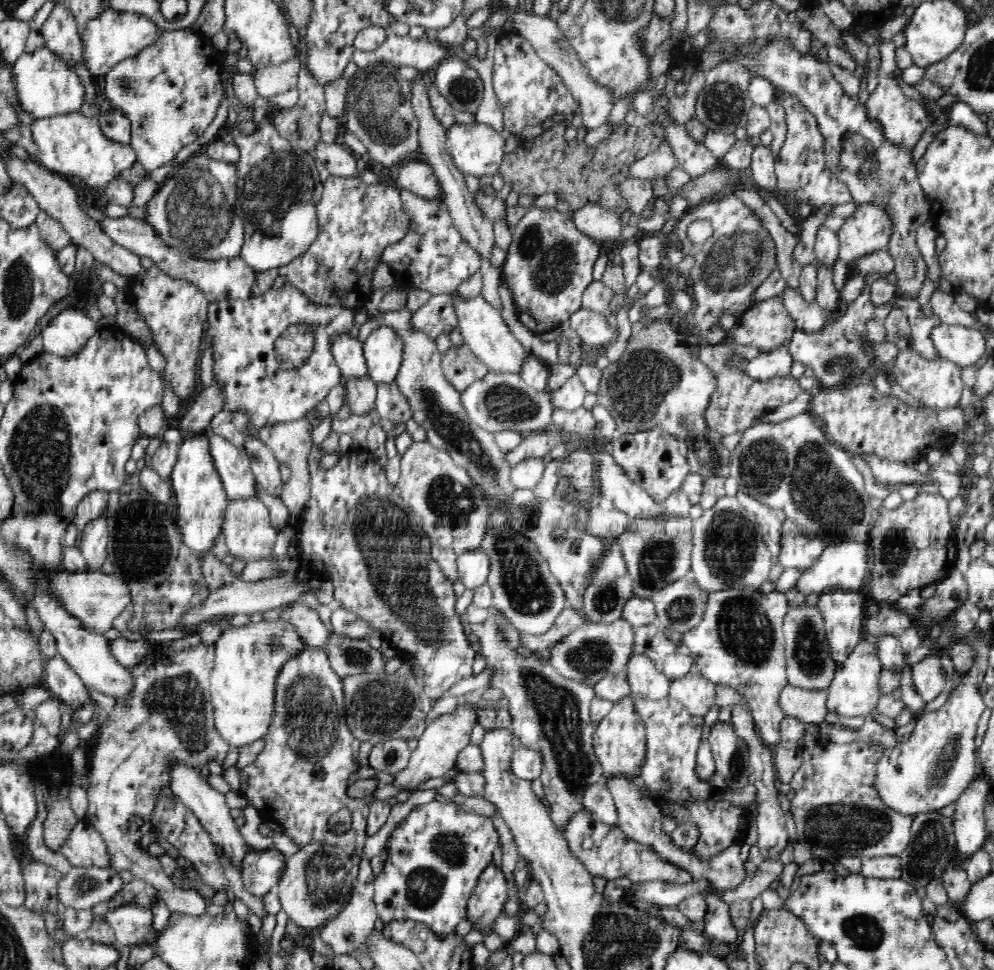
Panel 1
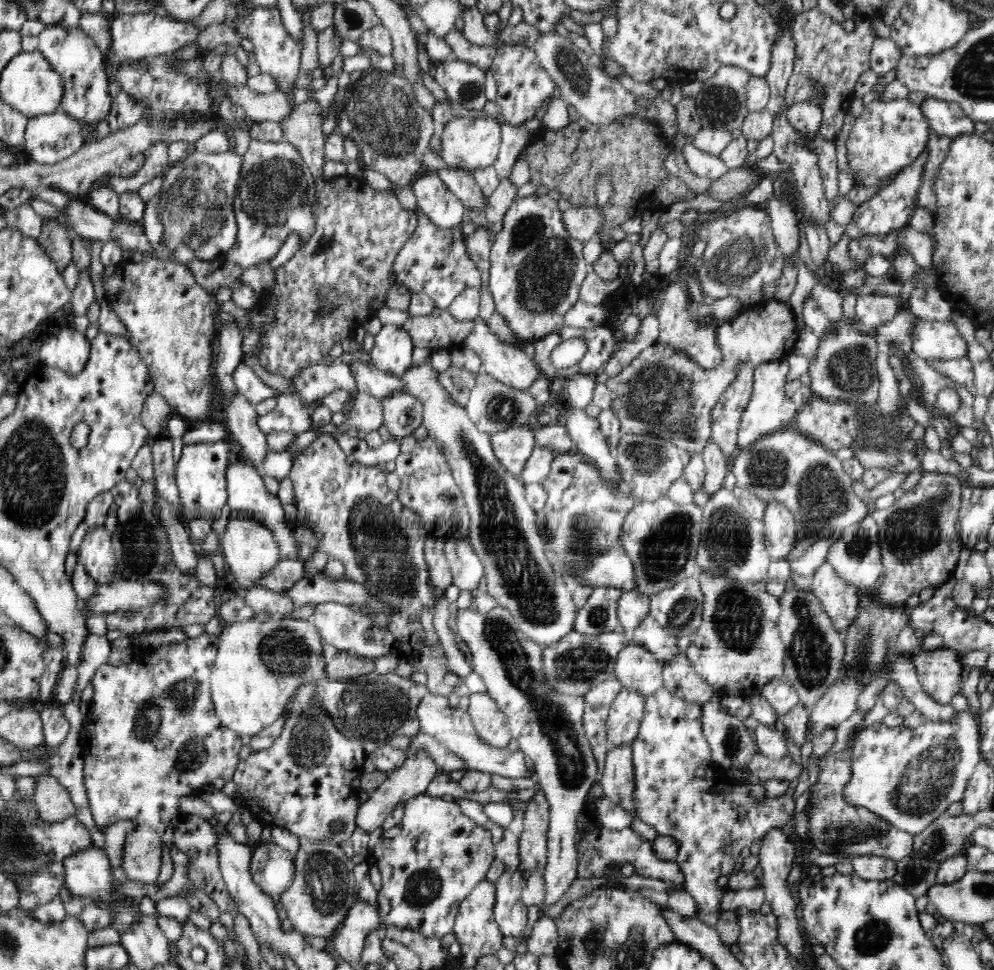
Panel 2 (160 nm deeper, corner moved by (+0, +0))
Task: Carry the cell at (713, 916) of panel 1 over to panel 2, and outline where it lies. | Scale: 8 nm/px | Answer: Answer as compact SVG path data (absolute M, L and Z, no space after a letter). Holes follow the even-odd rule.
M664 687L661 690L658 690L653 696L646 698L644 717L638 732L638 738L634 738L631 750L632 759L634 760L634 779L636 779L633 790L633 802L636 802L637 805L637 818L644 824L655 828L656 831L658 831L659 836L670 836L678 845L680 845L680 850L678 851L677 859L675 861L678 863L685 878L684 890L688 891L695 898L698 905L698 918L704 922L704 924L718 928L716 922L718 922L718 917L722 914L721 898L725 893L725 889L718 886L716 880L718 880L720 876L726 877L734 870L736 860L740 858L740 852L742 852L743 848L750 847L752 844L758 842L760 843L770 830L782 829L785 830L785 832L790 833L789 827L794 816L794 810L796 810L795 800L793 797L785 794L777 796L776 798L768 799L768 797L763 797L761 799L756 799L750 795L750 785L740 785L740 783L735 783L728 778L726 769L712 759L711 748L704 737L702 729L702 706L676 698Z

